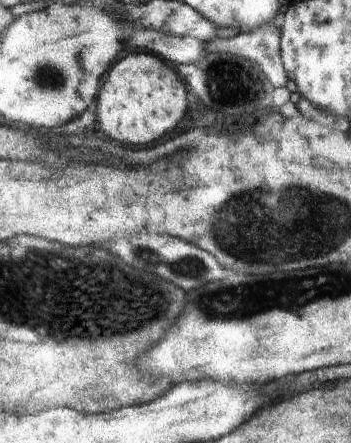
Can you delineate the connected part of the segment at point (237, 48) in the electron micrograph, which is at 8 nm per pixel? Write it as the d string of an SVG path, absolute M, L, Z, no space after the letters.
M278 22L259 26L250 32L239 32L230 38L215 38L206 42L208 53L224 53L249 59L262 68L266 78L275 87L288 82L280 54L280 28Z

